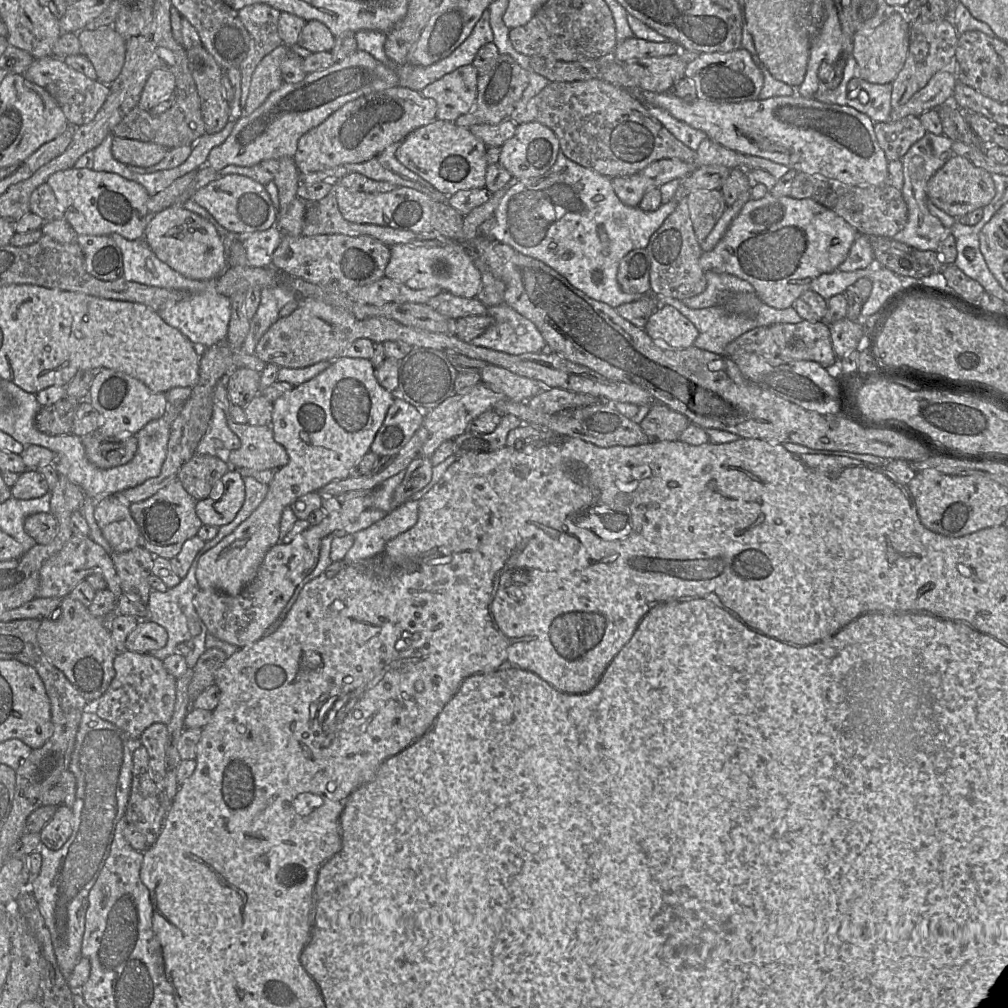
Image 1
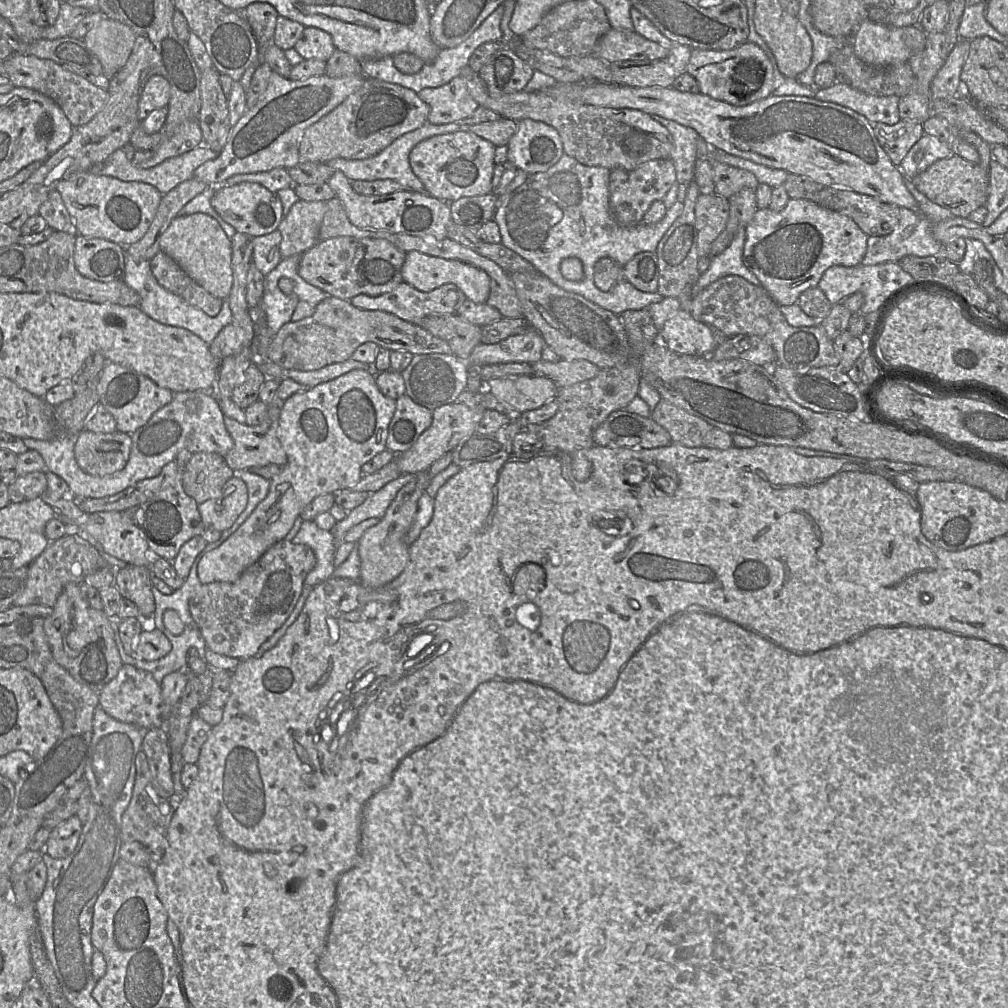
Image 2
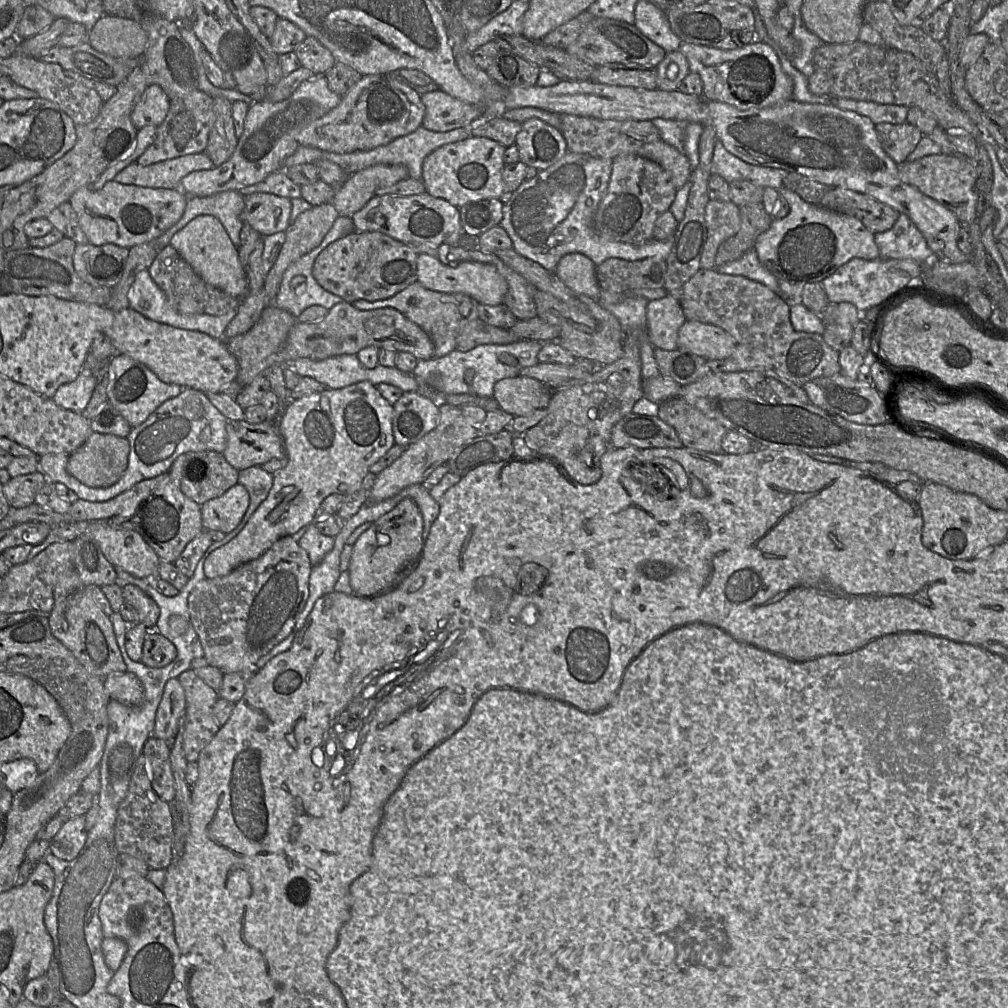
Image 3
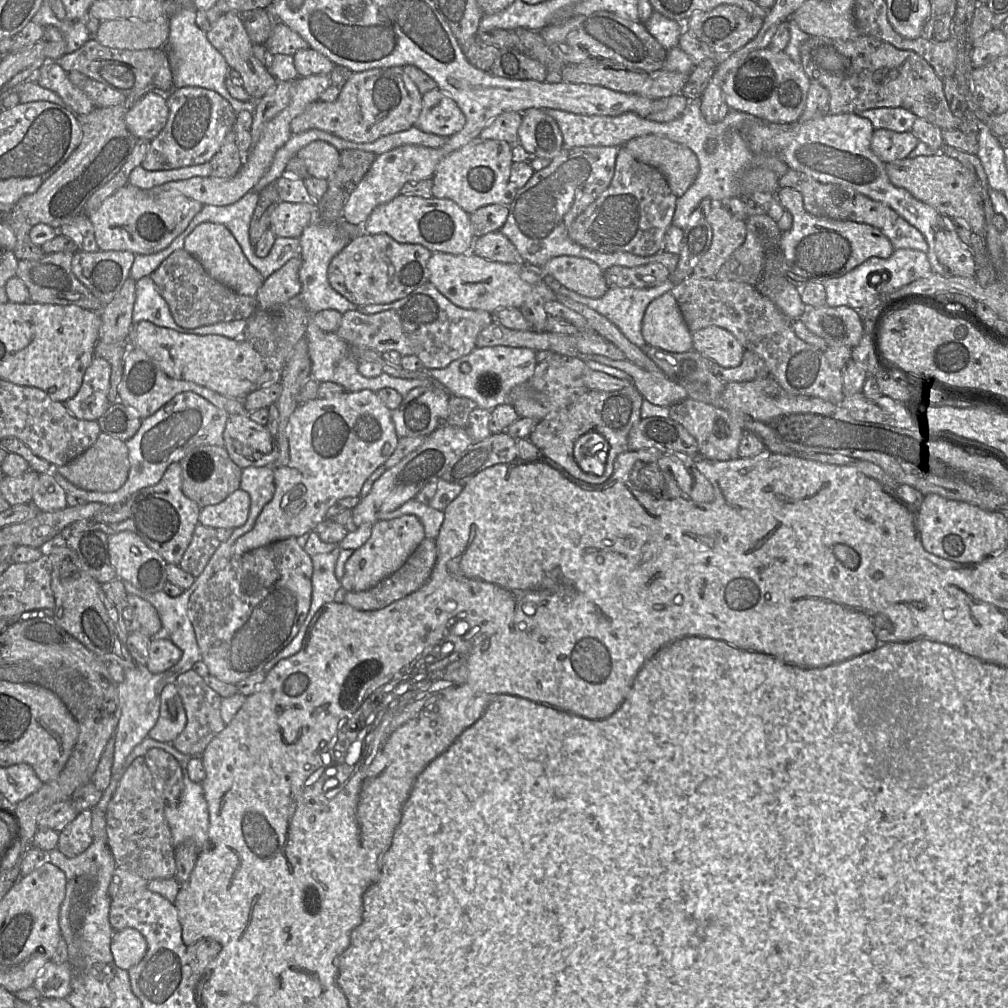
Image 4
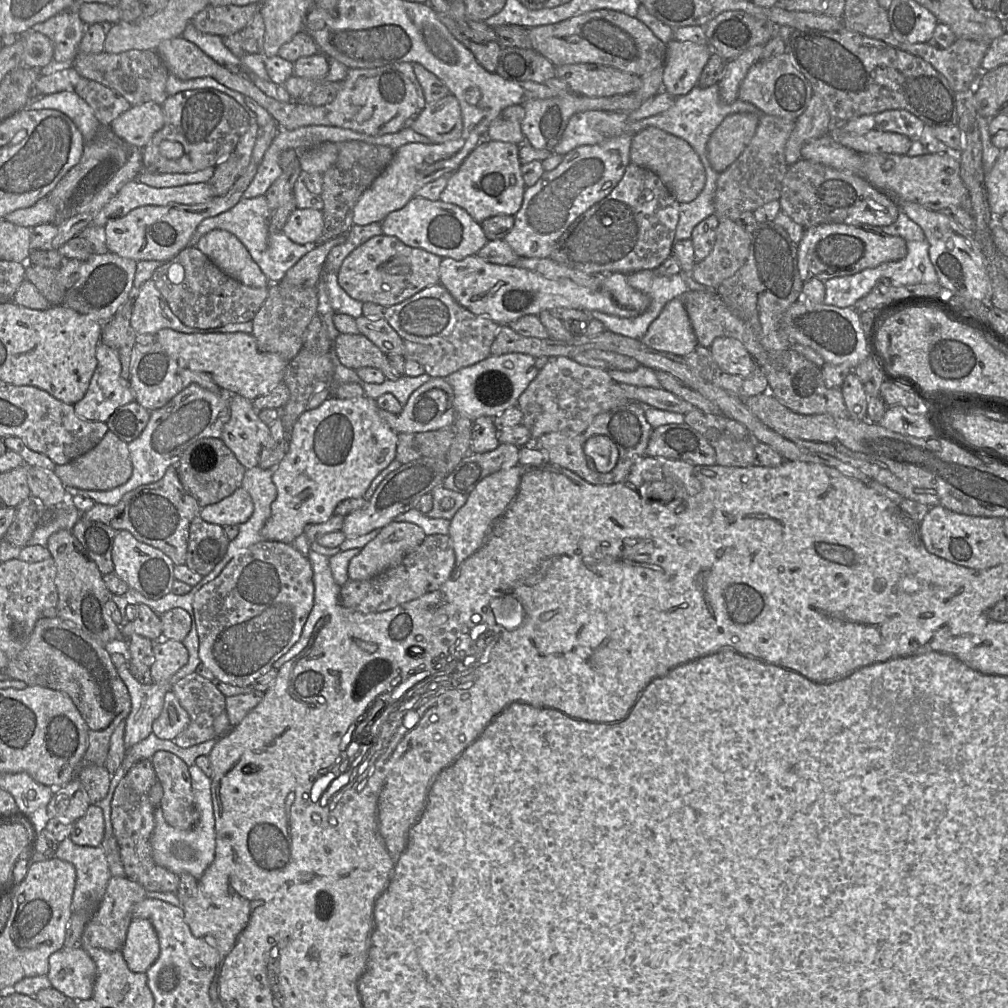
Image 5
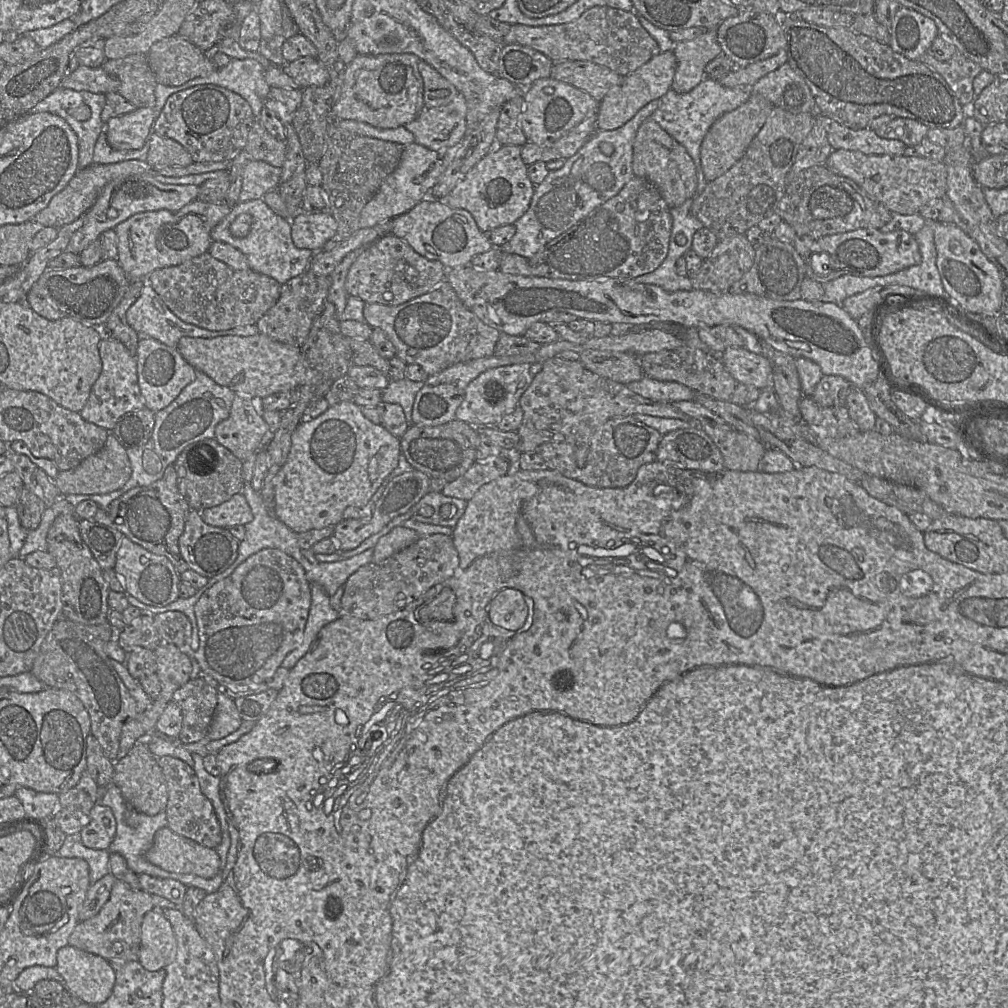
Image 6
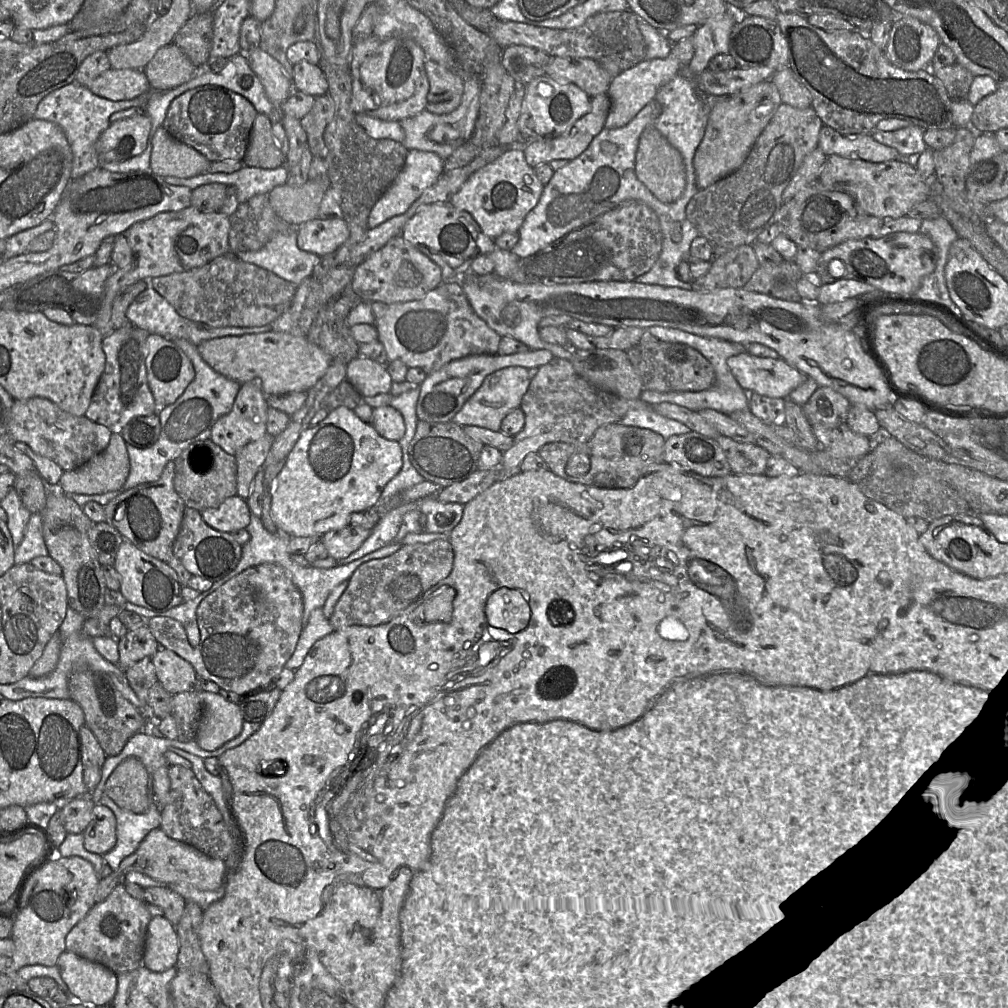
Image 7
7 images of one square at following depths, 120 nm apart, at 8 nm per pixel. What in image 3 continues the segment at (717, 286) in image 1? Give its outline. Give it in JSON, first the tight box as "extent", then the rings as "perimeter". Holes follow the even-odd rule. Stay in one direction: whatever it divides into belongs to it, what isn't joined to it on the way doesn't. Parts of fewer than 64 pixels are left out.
{"extent":[715,249,780,295],"perimeter":[[[754,249],[748,250],[739,259],[727,262],[715,269],[724,274],[742,275],[750,280],[759,282],[780,295],[776,278],[761,264]]]}

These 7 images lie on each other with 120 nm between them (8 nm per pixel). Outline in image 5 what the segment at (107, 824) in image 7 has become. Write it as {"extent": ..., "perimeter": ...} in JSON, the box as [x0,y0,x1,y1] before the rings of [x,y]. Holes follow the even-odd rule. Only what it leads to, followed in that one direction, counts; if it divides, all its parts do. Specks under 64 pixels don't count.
{"extent":[69,804,105,846],"perimeter":[[[91,804],[85,815],[73,824],[69,838],[79,846],[101,846],[105,834],[105,822],[102,809]]]}

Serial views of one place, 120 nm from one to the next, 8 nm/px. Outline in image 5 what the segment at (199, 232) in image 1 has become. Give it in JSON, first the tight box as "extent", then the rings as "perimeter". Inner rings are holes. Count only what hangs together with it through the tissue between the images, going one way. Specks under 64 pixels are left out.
{"extent":[195,230,271,288],"perimeter":[[[211,230],[195,247],[226,275],[245,286],[269,288],[271,285],[245,246],[228,231]]]}

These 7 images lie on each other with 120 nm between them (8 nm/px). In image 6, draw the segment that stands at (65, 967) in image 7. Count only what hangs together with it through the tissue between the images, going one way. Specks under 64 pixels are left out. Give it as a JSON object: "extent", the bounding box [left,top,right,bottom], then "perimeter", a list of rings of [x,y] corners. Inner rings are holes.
{"extent":[55,944,116,1006],"perimeter":[[[68,944],[58,950],[55,968],[64,979],[65,987],[84,1003],[98,1006],[112,994],[116,980],[115,971],[110,962],[101,956]]]}

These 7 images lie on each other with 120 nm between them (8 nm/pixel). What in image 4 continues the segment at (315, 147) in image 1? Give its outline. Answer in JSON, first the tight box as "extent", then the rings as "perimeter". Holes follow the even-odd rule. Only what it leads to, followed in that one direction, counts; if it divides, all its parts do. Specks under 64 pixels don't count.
{"extent":[290,67,422,143],"perimeter":[[[403,67],[375,68],[352,73],[336,100],[313,102],[291,121],[290,129],[292,134],[319,129],[355,143],[371,143],[415,126],[421,108],[422,94]]]}

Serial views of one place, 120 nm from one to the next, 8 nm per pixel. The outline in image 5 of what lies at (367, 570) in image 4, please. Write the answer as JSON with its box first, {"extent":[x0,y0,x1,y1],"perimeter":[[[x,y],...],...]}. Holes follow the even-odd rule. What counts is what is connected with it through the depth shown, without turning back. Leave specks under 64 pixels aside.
{"extent":[349,521,425,580],"perimeter":[[[392,521],[350,560],[349,580],[366,580],[399,565],[425,537],[422,528],[416,524]]]}

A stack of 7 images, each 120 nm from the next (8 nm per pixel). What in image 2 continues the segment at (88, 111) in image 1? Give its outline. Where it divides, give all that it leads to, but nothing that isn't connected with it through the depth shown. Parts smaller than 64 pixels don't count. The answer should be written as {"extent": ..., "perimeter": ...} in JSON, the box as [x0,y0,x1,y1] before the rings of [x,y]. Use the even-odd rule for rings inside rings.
{"extent":[4,53,108,127],"perimeter":[[[13,53],[4,60],[5,75],[15,87],[33,89],[51,98],[64,112],[73,127],[88,123],[105,105],[108,90],[97,87],[76,73],[65,70],[60,64],[49,59],[40,59],[33,55]]]}

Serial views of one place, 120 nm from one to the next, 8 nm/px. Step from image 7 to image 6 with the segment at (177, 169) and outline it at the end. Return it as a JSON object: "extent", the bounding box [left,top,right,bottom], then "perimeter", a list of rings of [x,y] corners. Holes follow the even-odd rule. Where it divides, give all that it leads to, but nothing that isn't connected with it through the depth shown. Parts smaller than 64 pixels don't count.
{"extent":[147,131,193,169],"perimeter":[[[154,131],[148,137],[147,163],[157,169],[186,167],[193,163],[190,153],[177,141],[162,137]]]}

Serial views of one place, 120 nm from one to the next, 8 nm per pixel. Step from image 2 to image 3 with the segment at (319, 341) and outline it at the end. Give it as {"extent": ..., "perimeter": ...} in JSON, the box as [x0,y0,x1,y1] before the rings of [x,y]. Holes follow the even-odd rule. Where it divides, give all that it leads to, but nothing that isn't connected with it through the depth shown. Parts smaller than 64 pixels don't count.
{"extent":[279,301,434,364],"perimeter":[[[342,301],[329,309],[322,320],[297,322],[288,333],[279,363],[291,364],[299,358],[318,361],[345,354],[356,355],[368,346],[409,352],[418,360],[430,359],[434,355],[434,344],[430,337],[398,310],[387,307],[362,311]]]}

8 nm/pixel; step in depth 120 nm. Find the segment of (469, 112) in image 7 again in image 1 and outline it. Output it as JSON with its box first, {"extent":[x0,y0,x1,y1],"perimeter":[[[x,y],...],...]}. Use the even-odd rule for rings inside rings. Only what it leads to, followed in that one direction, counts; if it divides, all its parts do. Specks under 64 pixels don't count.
{"extent":[420,64,478,122],"perimeter":[[[472,64],[461,66],[427,85],[420,93],[436,101],[436,119],[454,122],[474,108],[478,76]]]}

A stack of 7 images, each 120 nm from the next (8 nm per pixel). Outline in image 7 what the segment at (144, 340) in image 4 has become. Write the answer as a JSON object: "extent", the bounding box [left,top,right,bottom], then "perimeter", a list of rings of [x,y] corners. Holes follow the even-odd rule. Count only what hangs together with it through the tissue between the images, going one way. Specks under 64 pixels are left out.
{"extent":[197,332,332,396],"perimeter":[[[284,332],[214,338],[200,343],[197,348],[202,359],[215,372],[240,384],[256,382],[266,396],[307,392],[324,376],[332,363],[331,357],[306,336]]]}

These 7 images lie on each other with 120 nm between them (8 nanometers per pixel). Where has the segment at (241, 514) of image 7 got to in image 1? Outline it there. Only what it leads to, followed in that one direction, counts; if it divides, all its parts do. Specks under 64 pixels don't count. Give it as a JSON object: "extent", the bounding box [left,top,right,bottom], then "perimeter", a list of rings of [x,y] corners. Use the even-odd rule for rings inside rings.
{"extent":[195,468,245,527],"perimeter":[[[230,468],[221,478],[223,492],[214,496],[213,490],[208,498],[196,501],[195,512],[202,524],[221,527],[230,523],[245,500],[245,486],[242,476]]]}

